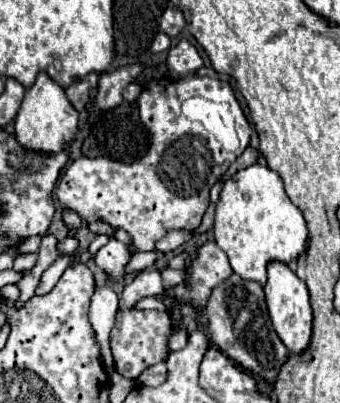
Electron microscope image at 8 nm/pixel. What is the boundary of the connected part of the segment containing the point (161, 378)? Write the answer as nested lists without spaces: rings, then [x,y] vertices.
[[[158,363],[148,367],[148,371],[144,371],[138,379],[140,385],[148,385],[148,387],[158,387],[166,381],[166,363]]]

